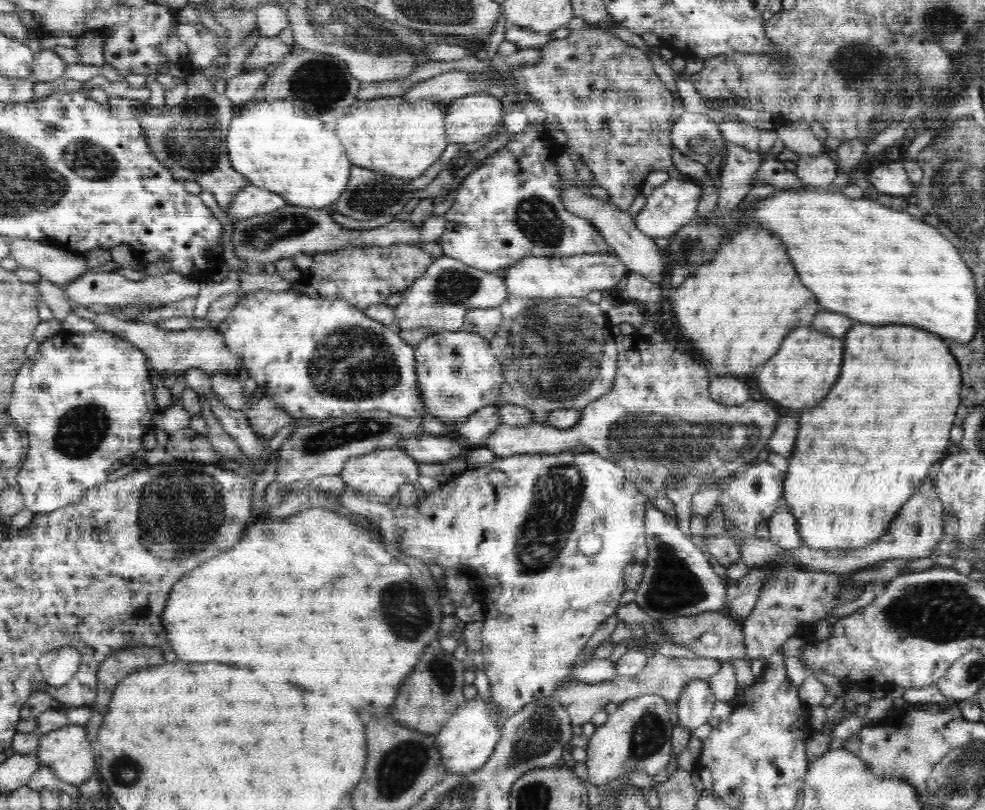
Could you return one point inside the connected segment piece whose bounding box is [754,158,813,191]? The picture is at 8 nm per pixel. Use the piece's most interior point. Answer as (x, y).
(773, 172)

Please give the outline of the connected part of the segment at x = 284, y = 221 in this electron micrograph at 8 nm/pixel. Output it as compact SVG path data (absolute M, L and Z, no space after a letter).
M288 205L286 208L268 212L268 214L260 214L258 216L250 217L247 219L240 219L234 222L232 244L234 246L236 255L244 260L247 264L256 267L257 264L263 265L282 260L282 258L294 258L299 254L324 254L324 252L334 252L334 250L344 250L347 246L390 246L392 244L412 244L419 246L421 244L430 244L430 242L440 241L443 233L445 232L446 219L444 216L430 215L430 217L422 224L422 226L414 225L410 220L392 221L386 226L380 228L372 228L370 230L348 230L342 228L332 217L328 211L322 209L313 209L305 206Z

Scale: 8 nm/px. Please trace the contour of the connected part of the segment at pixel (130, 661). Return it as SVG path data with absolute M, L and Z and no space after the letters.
M136 646L114 650L98 668L97 695L92 704L93 710L104 715L108 712L110 700L116 686L132 672L146 666L162 666L166 662L159 647Z

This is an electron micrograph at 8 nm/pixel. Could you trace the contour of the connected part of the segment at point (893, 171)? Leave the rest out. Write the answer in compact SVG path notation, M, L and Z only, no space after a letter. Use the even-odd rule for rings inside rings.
M902 162L880 163L870 174L868 180L879 193L892 196L910 196L915 185L909 181Z

